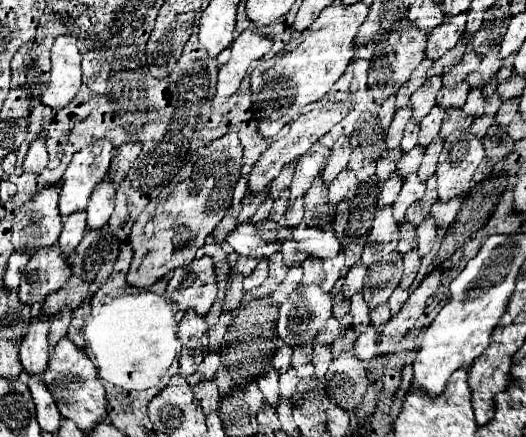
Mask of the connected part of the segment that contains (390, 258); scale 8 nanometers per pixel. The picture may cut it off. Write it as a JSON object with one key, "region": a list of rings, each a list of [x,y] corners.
{"region":[[[389,253],[377,265],[371,265],[367,269],[365,285],[363,285],[363,299],[369,305],[369,309],[375,309],[377,305],[383,305],[389,301],[391,293],[399,285],[403,275],[403,263],[399,253]]]}

